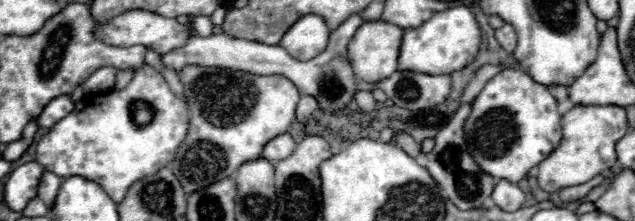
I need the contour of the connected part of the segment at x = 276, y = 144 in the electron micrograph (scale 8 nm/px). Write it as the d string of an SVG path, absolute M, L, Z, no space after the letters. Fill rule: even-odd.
M280 134L264 146L262 156L270 162L280 162L280 160L284 160L284 156L290 156L294 152L294 148L296 148L296 142L292 140L292 136L290 134Z

